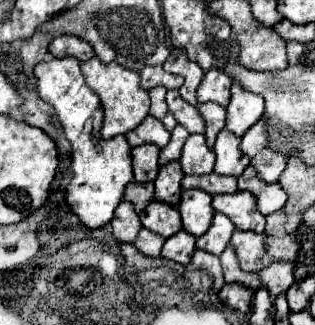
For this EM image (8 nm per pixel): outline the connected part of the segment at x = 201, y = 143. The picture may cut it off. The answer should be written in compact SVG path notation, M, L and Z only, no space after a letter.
M190 134L182 150L182 170L184 174L210 174L216 162L214 152L206 146L204 134Z

